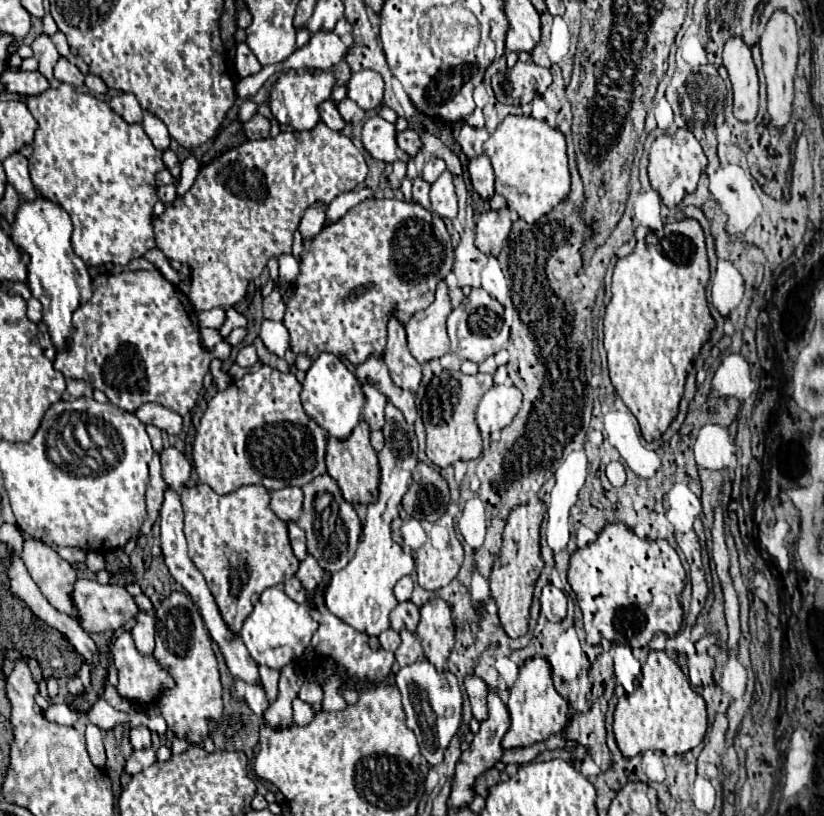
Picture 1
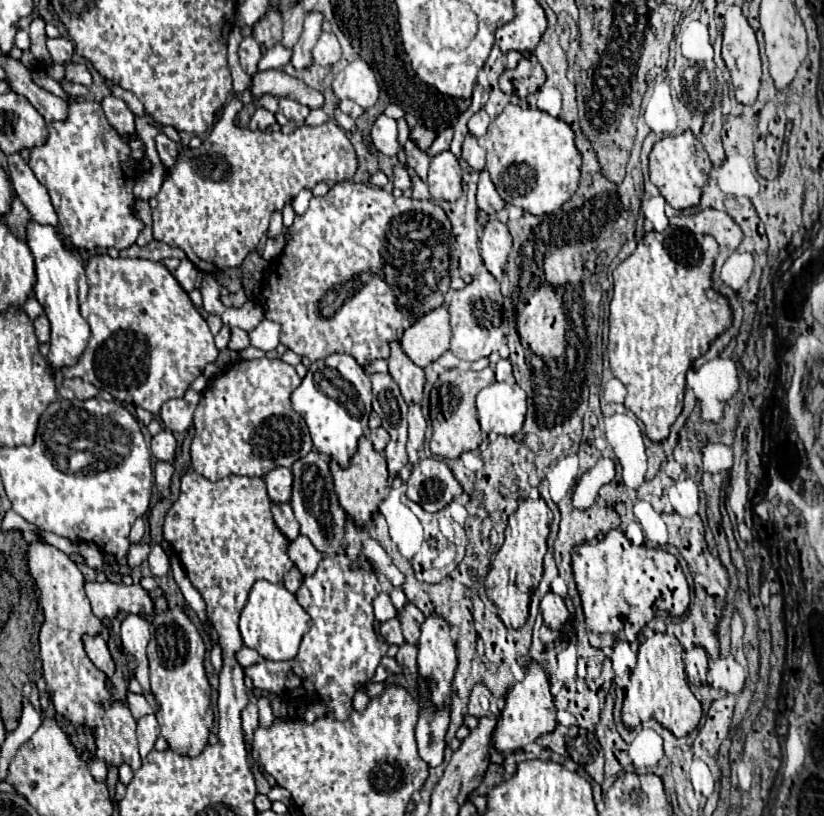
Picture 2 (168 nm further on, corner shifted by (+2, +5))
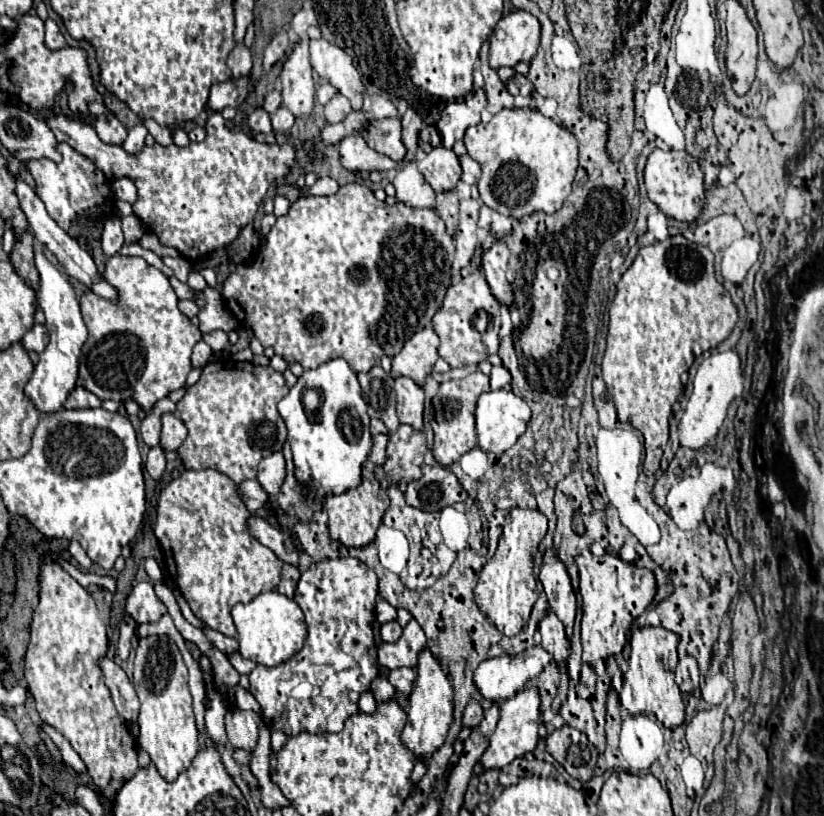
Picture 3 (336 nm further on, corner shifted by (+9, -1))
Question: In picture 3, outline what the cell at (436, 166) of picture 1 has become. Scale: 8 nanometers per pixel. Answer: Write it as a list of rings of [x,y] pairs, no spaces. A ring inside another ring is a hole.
[[[483,88],[471,92],[461,102],[449,102],[443,108],[441,118],[437,122],[441,144],[445,148],[451,148],[457,140],[461,140],[469,126],[481,122],[481,112],[485,110],[485,106],[487,106],[487,96]]]

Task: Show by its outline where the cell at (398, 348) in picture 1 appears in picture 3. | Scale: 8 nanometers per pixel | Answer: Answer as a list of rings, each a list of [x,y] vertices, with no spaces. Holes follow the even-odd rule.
[[[401,376],[395,380],[395,394],[399,422],[423,432],[423,388],[419,388],[411,378]]]

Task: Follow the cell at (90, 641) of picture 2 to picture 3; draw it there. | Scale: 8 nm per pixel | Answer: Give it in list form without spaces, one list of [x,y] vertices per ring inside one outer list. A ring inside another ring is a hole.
[[[101,658],[99,666],[103,670],[105,684],[111,692],[111,698],[119,716],[123,716],[127,722],[135,722],[139,716],[139,698],[135,694],[131,680],[123,672],[123,668],[109,658]]]

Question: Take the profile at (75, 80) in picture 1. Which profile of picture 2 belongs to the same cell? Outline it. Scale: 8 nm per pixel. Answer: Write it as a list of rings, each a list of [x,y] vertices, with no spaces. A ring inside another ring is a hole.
[[[48,38],[46,42],[48,50],[50,50],[50,56],[56,64],[68,64],[72,60],[72,52],[74,52],[74,46],[68,38]]]

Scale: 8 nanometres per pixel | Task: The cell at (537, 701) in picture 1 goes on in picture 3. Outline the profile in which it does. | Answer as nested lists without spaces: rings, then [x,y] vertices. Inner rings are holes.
[[[523,688],[509,700],[501,700],[501,718],[497,728],[489,740],[487,750],[481,756],[483,768],[503,768],[511,764],[515,758],[533,752],[539,740],[539,726],[541,726],[541,712],[539,712],[539,692],[537,688]]]

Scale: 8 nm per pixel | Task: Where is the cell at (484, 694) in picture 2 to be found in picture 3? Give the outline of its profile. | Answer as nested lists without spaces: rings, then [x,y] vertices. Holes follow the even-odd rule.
[[[469,702],[465,712],[463,712],[463,726],[465,728],[475,728],[483,720],[483,708],[479,702]]]

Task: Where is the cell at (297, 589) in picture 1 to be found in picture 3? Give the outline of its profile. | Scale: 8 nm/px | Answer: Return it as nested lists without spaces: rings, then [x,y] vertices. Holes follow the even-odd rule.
[[[283,564],[283,574],[281,574],[281,584],[277,586],[277,590],[281,594],[285,594],[287,598],[293,598],[293,592],[295,592],[295,586],[299,582],[299,568],[297,566],[291,566],[291,564]]]

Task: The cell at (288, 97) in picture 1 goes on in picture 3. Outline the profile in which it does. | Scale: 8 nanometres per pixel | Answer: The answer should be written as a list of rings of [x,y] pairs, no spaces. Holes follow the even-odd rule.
[[[281,106],[281,108],[271,116],[271,122],[273,122],[273,130],[275,130],[275,132],[287,132],[287,130],[295,124],[295,116],[293,116],[285,106]]]

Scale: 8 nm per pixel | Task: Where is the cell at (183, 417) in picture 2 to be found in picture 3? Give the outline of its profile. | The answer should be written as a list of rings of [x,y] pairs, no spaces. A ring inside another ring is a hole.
[[[173,414],[163,416],[163,430],[161,430],[161,448],[163,450],[177,450],[187,436],[185,424],[175,418]]]

